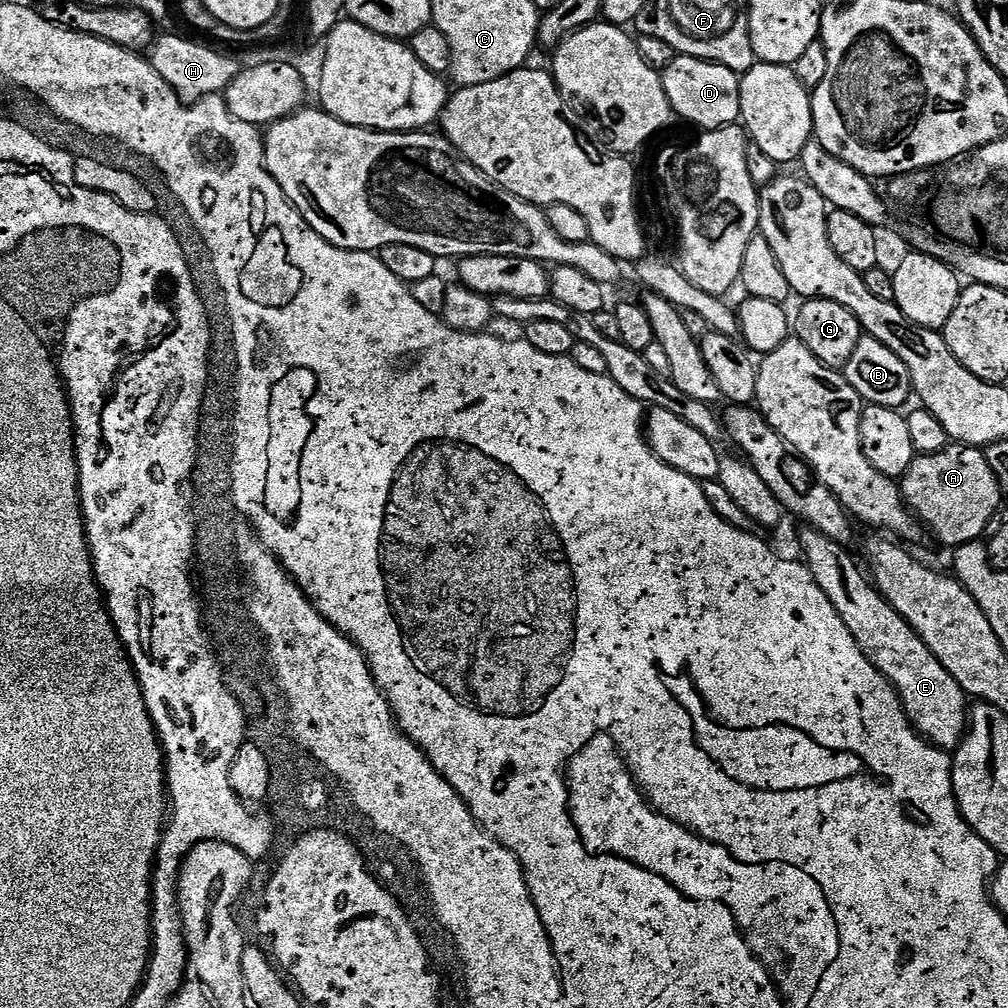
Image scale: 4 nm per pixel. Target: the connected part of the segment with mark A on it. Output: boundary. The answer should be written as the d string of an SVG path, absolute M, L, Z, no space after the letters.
M957 443L941 452L917 455L902 477L902 495L915 519L942 543L951 546L979 541L980 535L989 531L988 523L995 518L1002 499L1000 483L994 478L994 470L990 470L983 451Z

